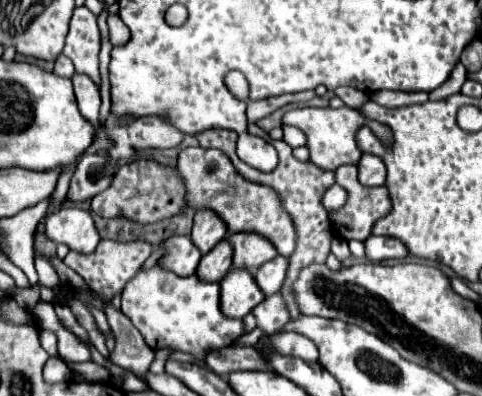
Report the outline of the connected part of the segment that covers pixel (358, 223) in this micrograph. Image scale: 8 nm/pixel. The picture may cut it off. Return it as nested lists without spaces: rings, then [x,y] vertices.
[[[345,164],[345,166],[337,168],[335,170],[335,176],[337,176],[337,182],[347,190],[349,200],[347,200],[345,208],[341,208],[341,212],[335,212],[333,214],[331,228],[333,228],[335,236],[339,236],[343,240],[359,240],[359,242],[365,242],[371,236],[373,224],[379,218],[383,218],[383,216],[387,216],[391,212],[389,190],[385,186],[383,188],[367,188],[367,186],[361,186],[359,180],[357,180],[357,166],[353,166],[353,164]]]

